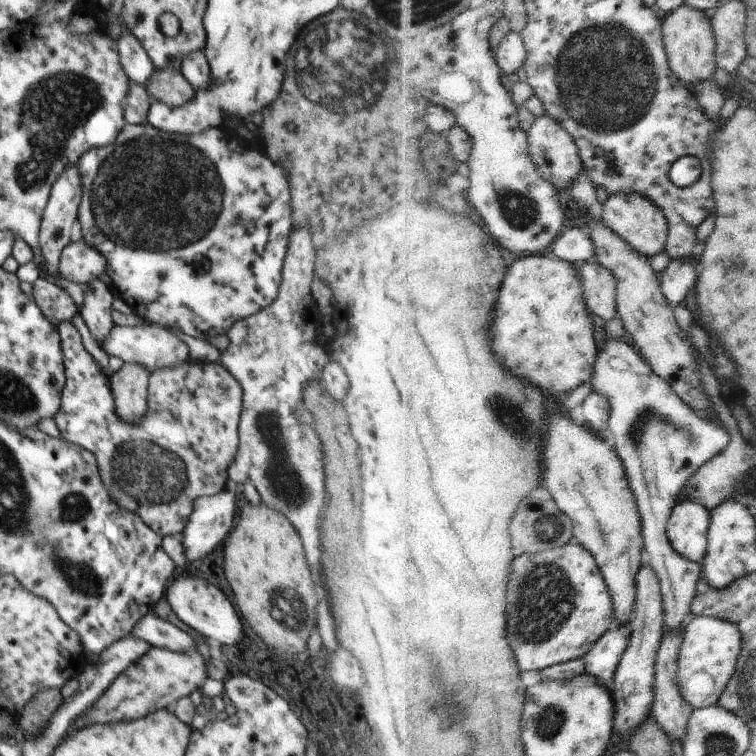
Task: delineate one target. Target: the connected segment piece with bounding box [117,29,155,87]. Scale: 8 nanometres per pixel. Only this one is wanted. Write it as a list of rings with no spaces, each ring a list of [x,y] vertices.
[[[124,30],[124,34],[117,40],[120,64],[123,66],[128,78],[135,83],[147,86],[148,77],[155,71],[150,57],[141,42],[130,30]]]

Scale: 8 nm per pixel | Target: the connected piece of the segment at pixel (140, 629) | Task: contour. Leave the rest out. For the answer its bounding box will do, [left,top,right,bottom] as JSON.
[130,608,196,653]

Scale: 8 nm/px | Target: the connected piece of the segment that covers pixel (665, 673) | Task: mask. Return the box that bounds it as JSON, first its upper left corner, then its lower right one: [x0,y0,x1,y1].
[652,614,697,742]

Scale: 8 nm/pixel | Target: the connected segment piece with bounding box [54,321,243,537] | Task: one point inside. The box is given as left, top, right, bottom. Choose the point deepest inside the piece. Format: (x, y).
(181, 450)

